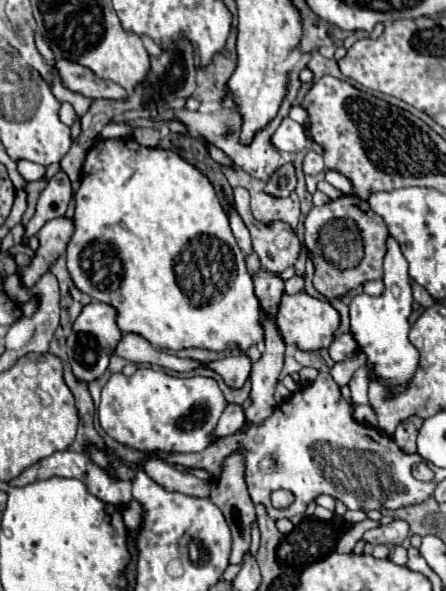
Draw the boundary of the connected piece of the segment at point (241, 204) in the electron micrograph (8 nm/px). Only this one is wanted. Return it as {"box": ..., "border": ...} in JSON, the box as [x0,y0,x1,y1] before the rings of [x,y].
{"box":[234,188,300,274],"border":[[[234,188],[234,204],[236,212],[250,230],[252,246],[260,258],[262,270],[272,274],[282,274],[286,268],[290,268],[300,252],[300,242],[296,234],[290,230],[290,226],[284,222],[274,222],[266,226],[254,220],[248,208],[248,190],[244,188]]]}

